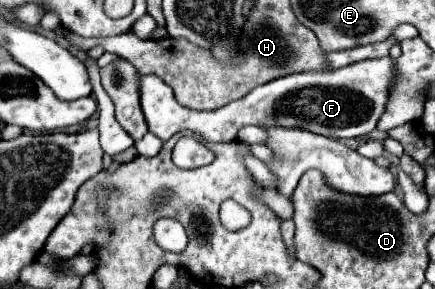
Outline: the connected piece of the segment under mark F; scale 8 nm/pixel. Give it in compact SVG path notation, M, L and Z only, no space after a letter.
M392 57L366 59L334 71L304 71L280 77L252 89L246 97L232 101L214 111L196 111L180 105L174 91L156 75L140 75L140 105L146 117L150 133L168 141L178 131L200 133L210 143L234 141L238 129L244 125L280 125L280 127L304 127L312 133L320 133L334 139L362 137L376 129L388 91L394 83Z

